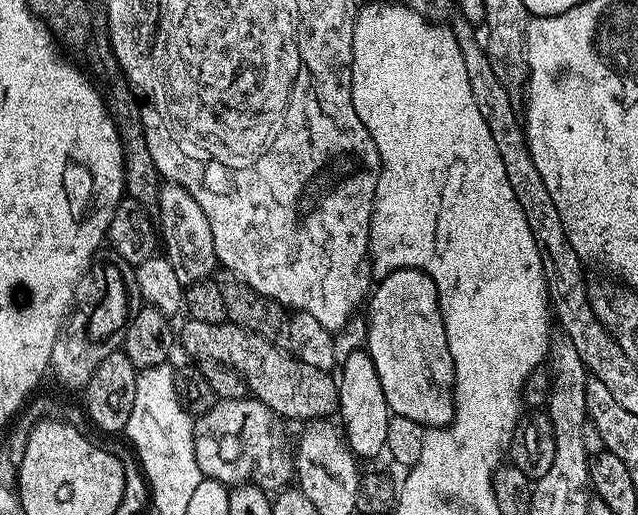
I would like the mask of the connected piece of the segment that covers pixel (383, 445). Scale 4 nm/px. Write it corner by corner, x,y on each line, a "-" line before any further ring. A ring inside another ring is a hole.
359,347
344,361
342,358
337,380
339,387
337,417
343,420
341,429
345,434
347,448
359,459
375,457
379,452
382,454
387,448
387,432
392,414
385,403
385,393
381,391
381,379
377,379
377,367
373,367
373,359
368,355
366,348

